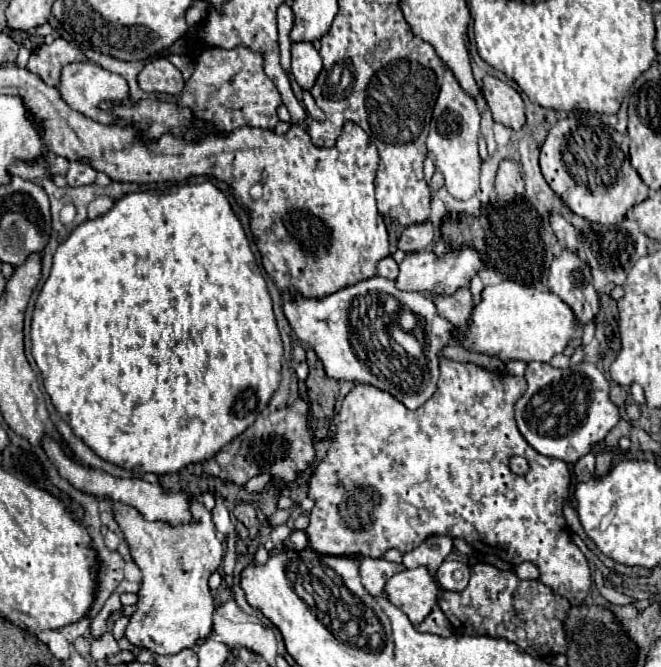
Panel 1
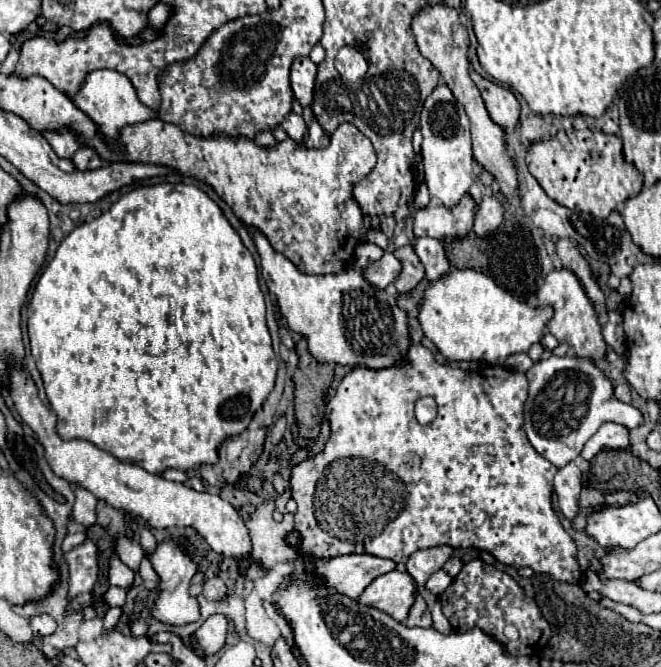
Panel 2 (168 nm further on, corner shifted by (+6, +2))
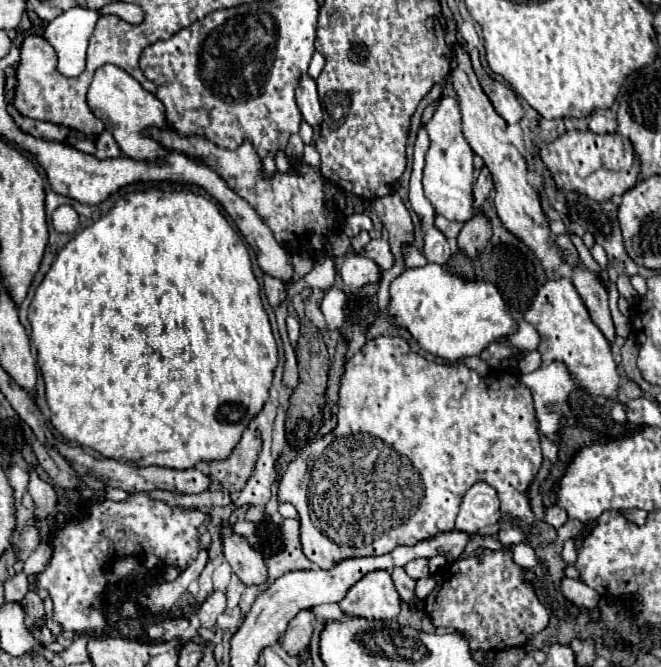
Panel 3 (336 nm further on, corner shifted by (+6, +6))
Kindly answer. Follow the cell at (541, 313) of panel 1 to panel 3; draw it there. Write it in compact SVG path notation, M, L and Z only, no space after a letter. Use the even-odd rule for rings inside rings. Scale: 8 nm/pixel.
M438 263L406 269L394 279L388 311L394 315L394 323L408 327L426 351L446 361L476 357L490 343L502 343L518 329L500 291L490 281L468 281Z

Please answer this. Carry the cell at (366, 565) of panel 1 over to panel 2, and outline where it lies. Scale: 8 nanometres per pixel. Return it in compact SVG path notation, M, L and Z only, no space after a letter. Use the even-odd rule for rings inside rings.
M352 553L352 555L332 557L326 561L320 559L314 563L312 573L320 577L320 585L332 587L342 595L348 595L350 599L358 599L364 587L372 583L372 579L394 569L396 563L390 559L382 559L366 553L364 555Z

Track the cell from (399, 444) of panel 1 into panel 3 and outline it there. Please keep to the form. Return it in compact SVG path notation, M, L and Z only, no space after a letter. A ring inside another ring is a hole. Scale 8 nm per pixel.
M376 337L366 341L366 345L350 359L346 361L346 371L340 381L340 399L338 399L338 425L332 433L324 435L322 439L314 441L308 445L286 469L286 473L280 479L278 485L278 501L288 501L298 509L300 515L300 545L304 555L316 563L320 569L332 567L332 563L338 563L340 559L350 559L350 557L366 557L366 555L386 555L394 551L400 545L416 545L424 539L432 539L438 533L452 531L454 521L462 503L462 497L466 495L468 487L472 487L478 481L488 483L490 487L496 489L498 499L500 499L500 513L506 517L508 525L512 529L522 531L526 537L526 545L532 545L534 533L528 529L534 523L534 513L530 507L530 497L528 497L528 487L538 475L538 469L542 467L542 449L540 449L540 435L536 427L536 415L534 415L534 405L532 405L532 393L528 387L508 371L498 371L492 369L488 371L486 377L480 377L476 371L468 369L462 363L436 363L428 361L426 357L414 353L410 349L410 343L402 337Z

